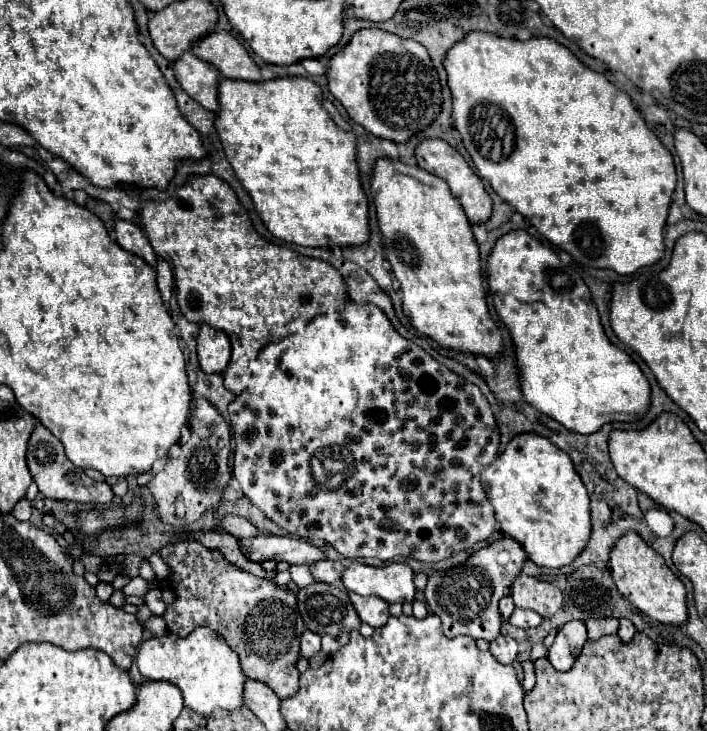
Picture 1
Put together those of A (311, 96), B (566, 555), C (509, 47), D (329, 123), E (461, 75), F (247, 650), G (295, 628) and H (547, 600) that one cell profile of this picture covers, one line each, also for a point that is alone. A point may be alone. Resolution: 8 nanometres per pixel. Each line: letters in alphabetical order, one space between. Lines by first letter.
A D
B
C E
F G
H

